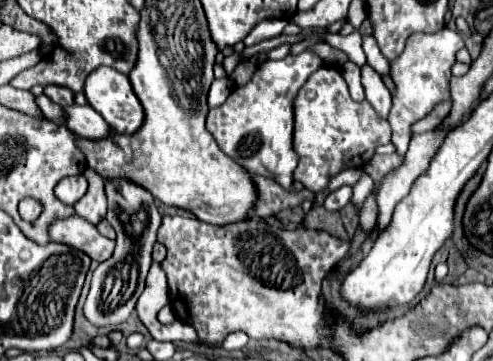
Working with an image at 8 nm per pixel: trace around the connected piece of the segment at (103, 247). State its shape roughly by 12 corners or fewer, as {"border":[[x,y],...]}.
{"border":[[77,214],[51,222],[55,242],[97,262],[111,258],[115,240]]}

